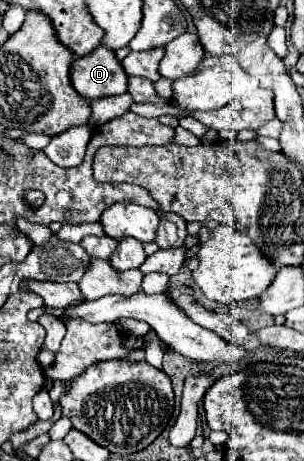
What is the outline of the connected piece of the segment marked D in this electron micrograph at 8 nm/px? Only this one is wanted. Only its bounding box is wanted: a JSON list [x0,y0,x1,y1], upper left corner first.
[70,45,128,101]

